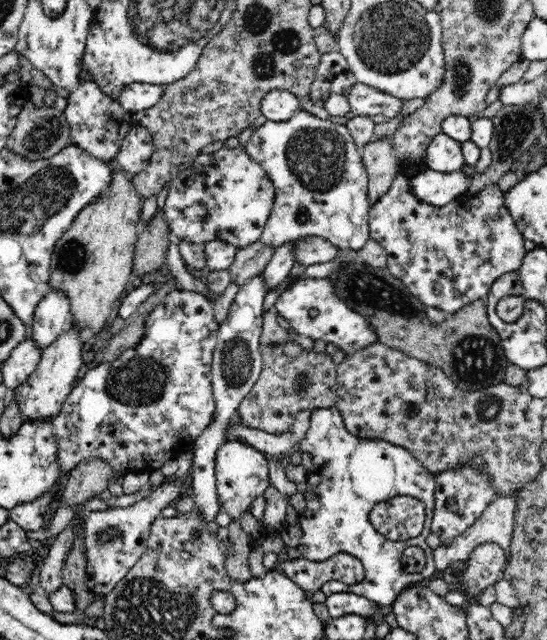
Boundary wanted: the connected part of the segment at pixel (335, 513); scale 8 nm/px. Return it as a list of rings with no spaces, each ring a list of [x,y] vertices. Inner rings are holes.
[[[335,406],[310,411],[306,436],[297,448],[310,453],[314,464],[308,473],[308,489],[304,494],[306,511],[296,519],[298,530],[302,532],[299,550],[305,559],[311,561],[326,560],[338,553],[350,554],[363,564],[365,570],[359,584],[347,587],[343,583],[329,583],[322,592],[327,596],[336,592],[350,592],[378,605],[392,605],[404,590],[436,572],[433,550],[426,543],[427,536],[431,534],[428,522],[416,537],[394,541],[377,532],[369,518],[374,505],[402,496],[424,502],[428,514],[432,514],[437,486],[435,474],[430,473],[414,455],[403,446],[350,434]],[[408,546],[418,546],[425,552],[426,565],[419,573],[405,573],[400,565],[402,552]]]

